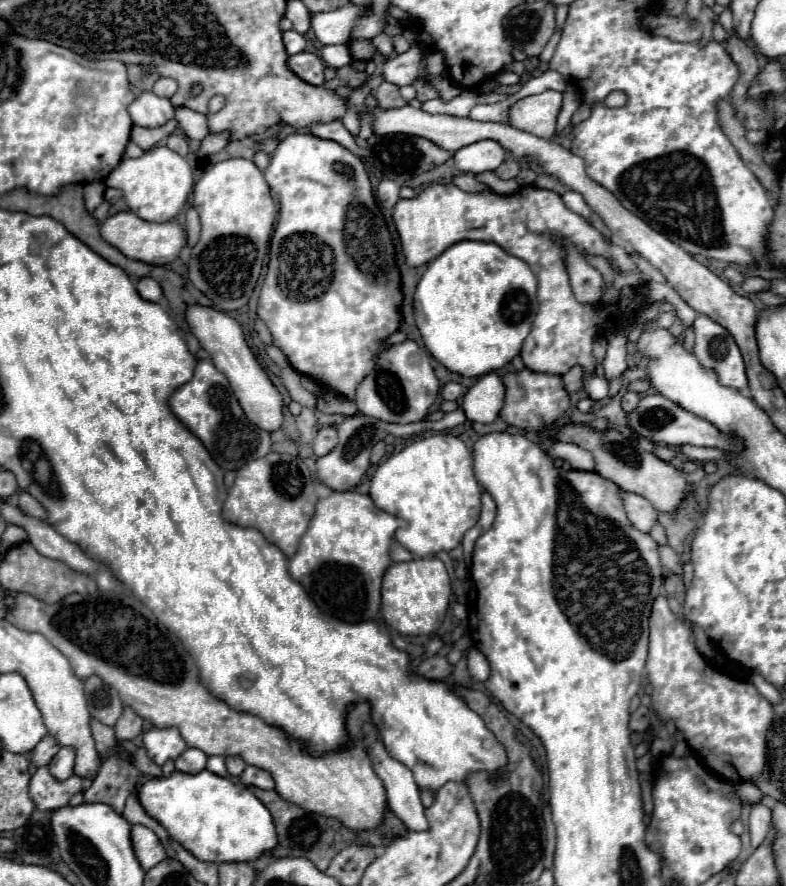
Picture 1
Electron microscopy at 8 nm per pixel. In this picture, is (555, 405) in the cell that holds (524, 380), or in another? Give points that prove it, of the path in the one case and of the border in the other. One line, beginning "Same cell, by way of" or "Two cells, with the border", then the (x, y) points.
Same cell, by way of (536, 398)

